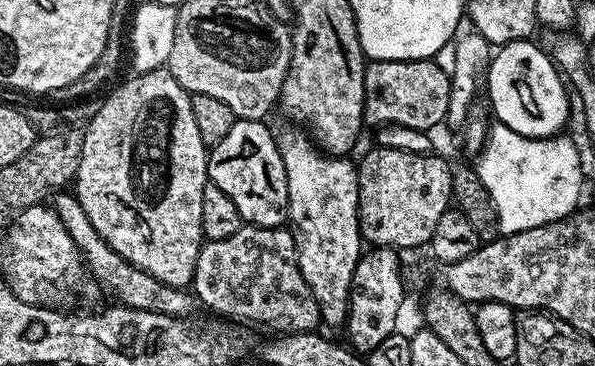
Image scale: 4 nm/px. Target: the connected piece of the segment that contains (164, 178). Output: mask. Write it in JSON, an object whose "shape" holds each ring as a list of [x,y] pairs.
{"shape":[[[167,69],[134,74],[134,79],[121,83],[101,103],[101,108],[93,115],[89,127],[84,128],[83,151],[79,159],[79,167],[75,178],[75,194],[86,213],[88,221],[95,227],[99,237],[109,243],[110,248],[139,270],[146,271],[151,277],[169,286],[188,288],[193,282],[195,261],[201,252],[203,236],[203,189],[209,182],[209,151],[203,137],[199,137],[199,125],[195,125],[195,113],[191,113],[190,92],[183,90]]]}

